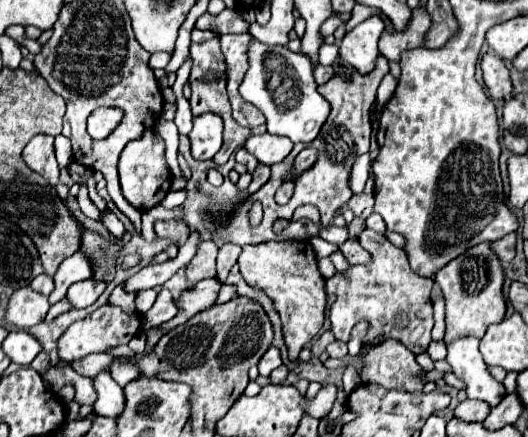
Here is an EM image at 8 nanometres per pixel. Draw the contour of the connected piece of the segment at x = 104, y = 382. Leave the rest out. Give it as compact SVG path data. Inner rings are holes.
M102 372L94 378L94 388L98 392L94 410L98 416L110 416L118 418L124 408L124 390L110 378L110 372Z

